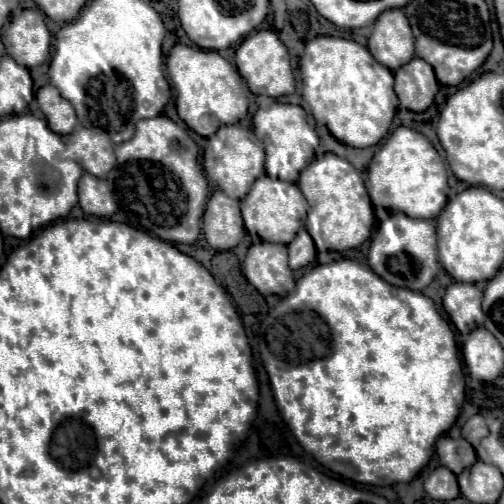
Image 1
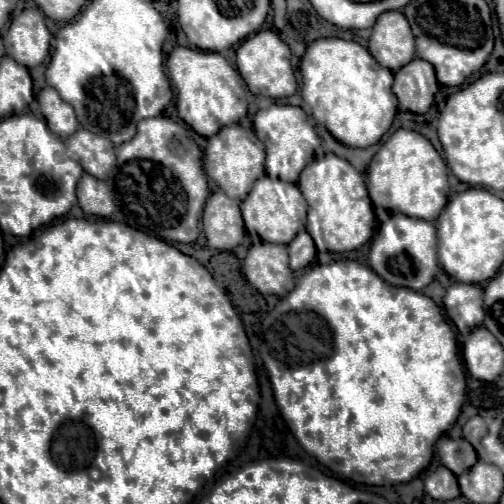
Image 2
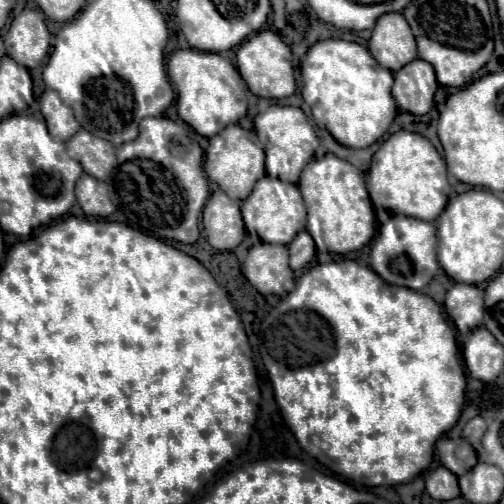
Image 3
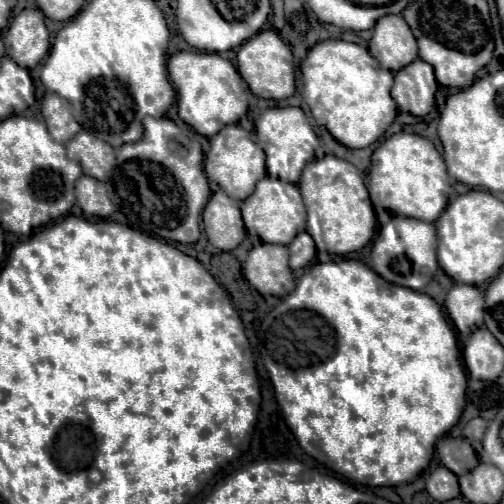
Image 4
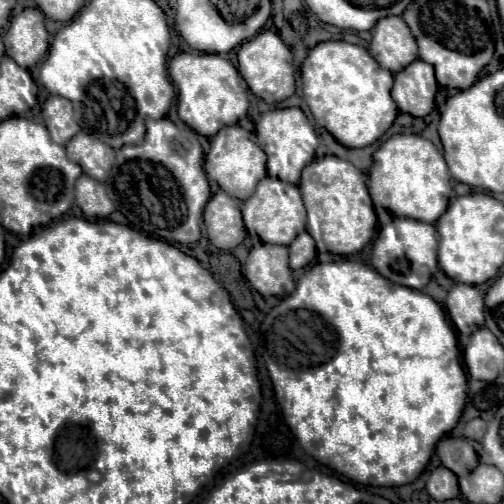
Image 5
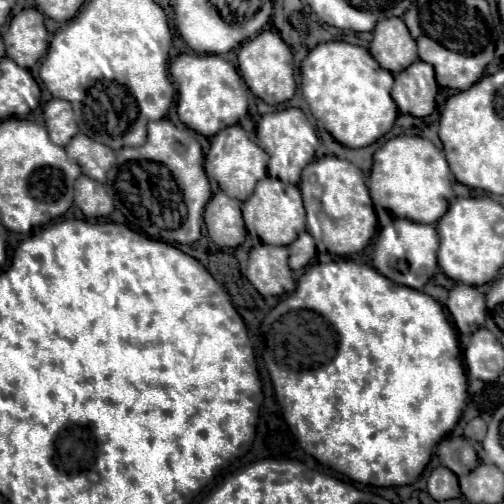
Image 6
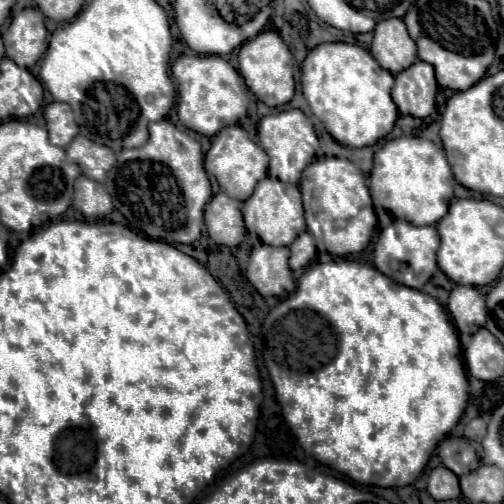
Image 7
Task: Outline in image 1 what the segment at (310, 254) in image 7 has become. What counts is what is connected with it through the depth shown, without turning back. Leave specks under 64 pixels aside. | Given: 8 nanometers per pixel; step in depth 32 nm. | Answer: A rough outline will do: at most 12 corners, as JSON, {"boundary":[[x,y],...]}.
{"boundary":[[304,228],[288,244],[292,270],[316,260],[316,246]]}

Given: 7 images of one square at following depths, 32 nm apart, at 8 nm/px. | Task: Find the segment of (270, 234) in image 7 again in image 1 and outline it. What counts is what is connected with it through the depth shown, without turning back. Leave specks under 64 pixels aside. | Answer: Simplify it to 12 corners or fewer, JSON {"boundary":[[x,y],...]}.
{"boundary":[[260,176],[246,196],[266,242],[288,244],[308,204],[292,182]]}

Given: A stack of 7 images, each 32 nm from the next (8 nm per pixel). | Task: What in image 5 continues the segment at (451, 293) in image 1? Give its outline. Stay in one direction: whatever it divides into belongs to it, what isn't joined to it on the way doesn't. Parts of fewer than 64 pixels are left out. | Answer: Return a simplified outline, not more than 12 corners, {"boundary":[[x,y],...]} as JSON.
{"boundary":[[454,284],[446,310],[458,332],[484,326],[484,292]]}

